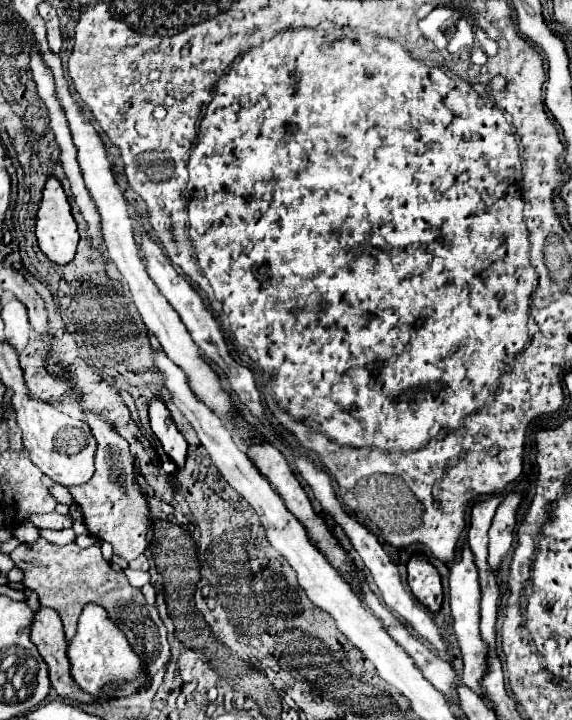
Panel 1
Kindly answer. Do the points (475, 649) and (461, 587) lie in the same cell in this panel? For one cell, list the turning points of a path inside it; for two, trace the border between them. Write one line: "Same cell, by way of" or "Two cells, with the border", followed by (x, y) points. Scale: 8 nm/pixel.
Same cell, by way of (468, 618)

